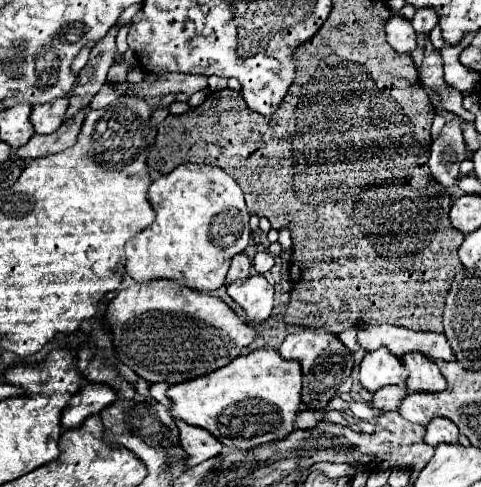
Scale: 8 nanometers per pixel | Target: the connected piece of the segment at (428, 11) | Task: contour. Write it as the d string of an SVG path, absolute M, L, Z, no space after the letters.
M418 8L414 18L412 18L412 26L416 32L428 34L438 22L438 12L434 8Z

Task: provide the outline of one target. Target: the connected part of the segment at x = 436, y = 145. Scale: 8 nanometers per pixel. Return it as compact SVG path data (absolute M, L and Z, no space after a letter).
M448 122L440 136L432 142L428 168L432 178L448 188L458 180L458 166L464 160L464 138L460 134L460 122Z

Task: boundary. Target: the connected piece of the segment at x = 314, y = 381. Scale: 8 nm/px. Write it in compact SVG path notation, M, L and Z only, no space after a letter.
M298 326L292 334L286 336L282 346L278 348L282 358L298 360L302 364L304 384L302 384L302 402L312 408L324 408L328 400L336 394L338 386L352 374L354 362L352 352L338 340L338 336L326 328L308 328Z

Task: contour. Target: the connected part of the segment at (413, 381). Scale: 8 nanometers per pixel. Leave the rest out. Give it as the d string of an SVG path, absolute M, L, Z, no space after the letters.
M412 352L412 354L404 354L402 362L410 372L410 376L406 380L408 390L440 392L446 388L446 380L444 380L438 364L432 358L428 358L420 352Z

